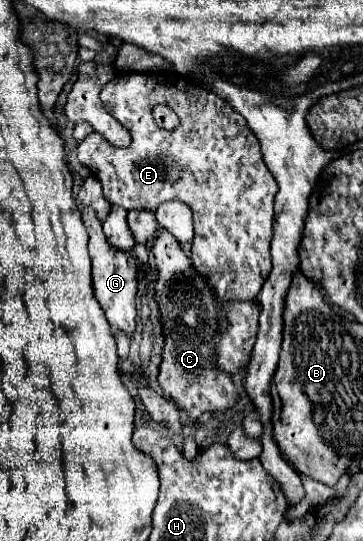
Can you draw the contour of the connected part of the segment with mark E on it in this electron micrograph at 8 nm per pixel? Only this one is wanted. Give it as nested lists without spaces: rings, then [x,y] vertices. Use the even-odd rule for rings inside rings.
[[[121,72],[101,88],[101,100],[106,110],[131,132],[131,146],[111,148],[109,144],[105,144],[101,134],[93,132],[87,140],[79,142],[79,162],[85,164],[101,182],[105,198],[115,206],[123,206],[125,210],[153,212],[165,200],[185,202],[193,210],[195,220],[191,260],[197,272],[211,282],[221,302],[255,300],[271,270],[269,244],[273,236],[273,198],[277,194],[277,184],[261,158],[259,140],[251,132],[243,116],[229,106],[229,102],[225,102],[211,90],[197,86],[189,78],[171,72],[149,74],[149,78],[135,78],[135,74],[149,72]],[[157,104],[165,104],[175,112],[179,112],[181,108],[181,114],[177,114],[179,126],[175,130],[161,130],[157,124],[153,124],[151,112]]]

